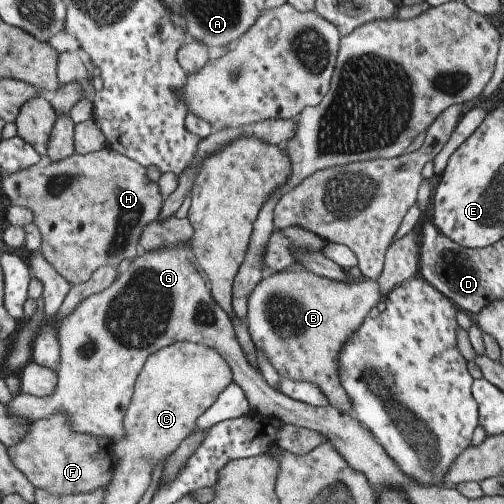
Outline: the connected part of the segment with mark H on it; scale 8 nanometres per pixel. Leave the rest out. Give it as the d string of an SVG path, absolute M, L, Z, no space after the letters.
M104 148L102 150L88 153L78 154L72 153L68 158L58 161L57 163L47 164L45 162L38 165L31 166L20 172L15 172L2 177L2 190L4 190L6 196L10 199L12 205L18 205L26 207L33 212L33 223L38 227L41 234L41 245L39 251L42 256L56 269L56 272L67 280L70 286L80 284L91 279L95 270L100 267L111 267L116 270L121 262L131 262L137 256L136 246L138 246L142 231L148 224L157 220L161 206L163 205L164 197L161 196L161 192L157 182L151 182L146 176L146 169L138 164L135 160L112 150L111 148Z

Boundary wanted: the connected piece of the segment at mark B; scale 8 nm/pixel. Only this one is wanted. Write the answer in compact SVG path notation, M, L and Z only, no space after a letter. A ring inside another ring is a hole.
M278 271L267 278L261 278L260 282L254 287L254 290L250 293L247 300L247 316L244 320L247 322L248 332L250 333L253 345L256 349L259 349L268 359L268 362L279 372L282 379L292 379L293 381L308 381L314 386L319 387L319 389L325 394L330 405L342 412L348 413L351 416L352 401L342 386L339 377L339 354L343 349L343 346L348 342L348 339L358 330L358 327L364 322L364 319L368 317L368 312L371 308L374 308L381 298L386 298L386 295L382 295L380 292L379 283L373 281L372 279L362 278L360 280L349 280L335 281L326 277L318 276L310 271L300 271L300 272L288 272L288 271Z

